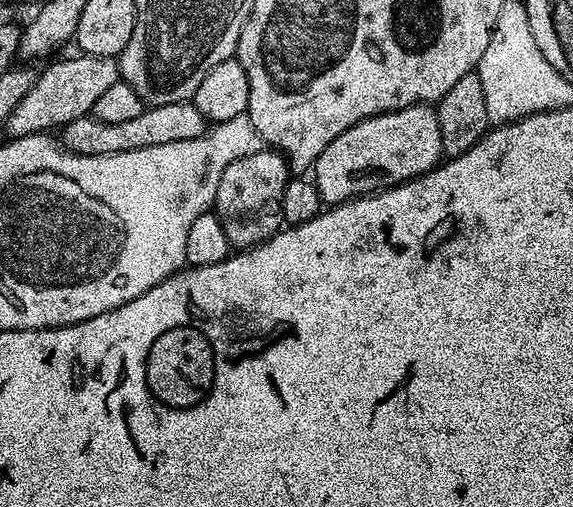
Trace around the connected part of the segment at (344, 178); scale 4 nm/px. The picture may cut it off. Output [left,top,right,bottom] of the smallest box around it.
[314,104,443,206]

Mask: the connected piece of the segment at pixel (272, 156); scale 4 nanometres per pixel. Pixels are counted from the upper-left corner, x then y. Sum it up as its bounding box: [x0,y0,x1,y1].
[214,150,290,249]

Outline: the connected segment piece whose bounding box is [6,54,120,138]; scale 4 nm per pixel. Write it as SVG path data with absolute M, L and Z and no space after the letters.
M75 55L69 60L53 59L53 64L44 73L39 73L34 87L8 116L6 131L9 137L29 136L35 132L48 134L63 129L74 118L89 115L94 102L98 102L102 93L110 90L110 86L114 86L114 82L120 79L120 65L113 57Z

